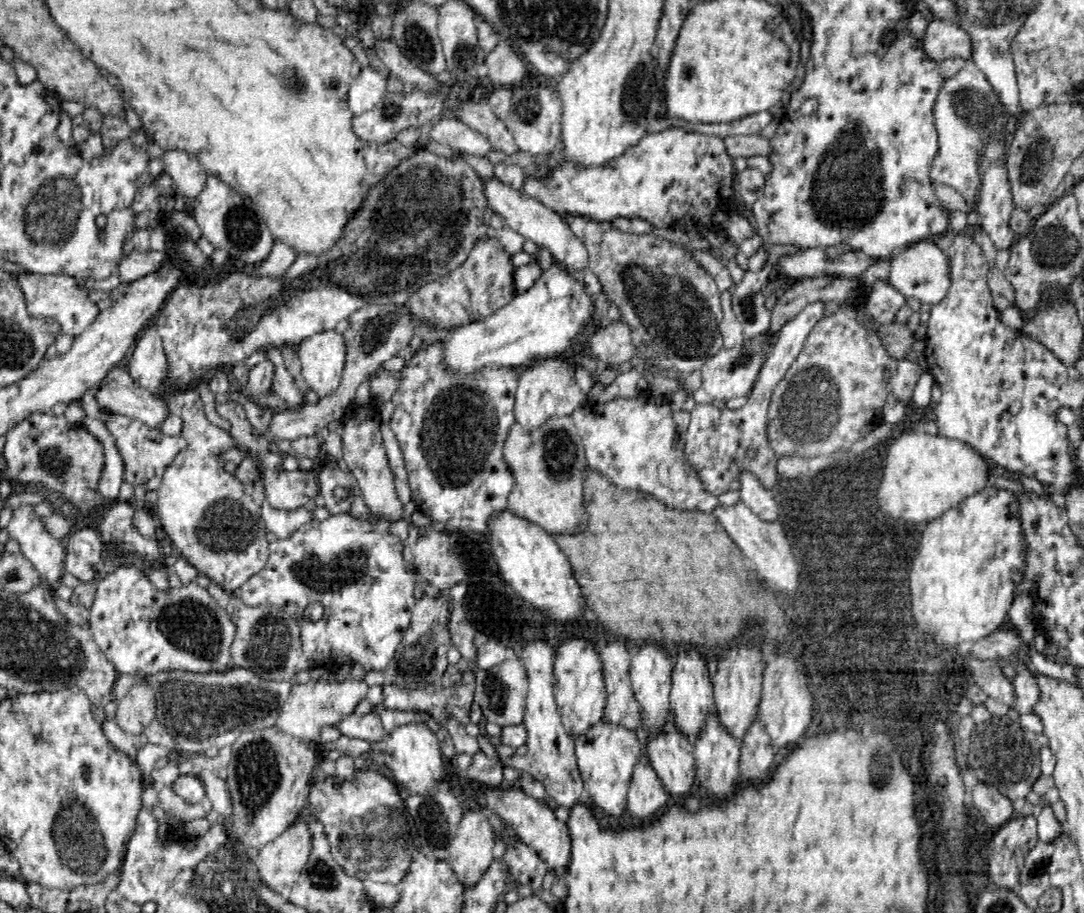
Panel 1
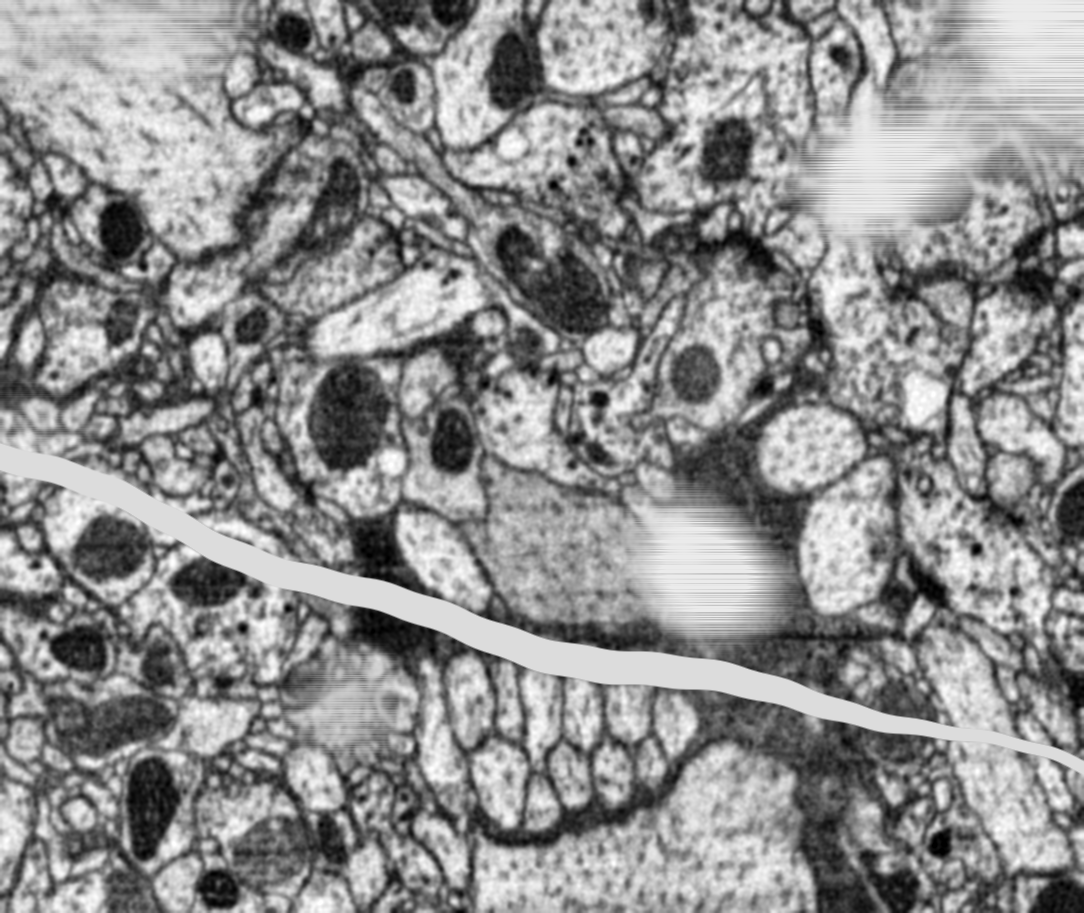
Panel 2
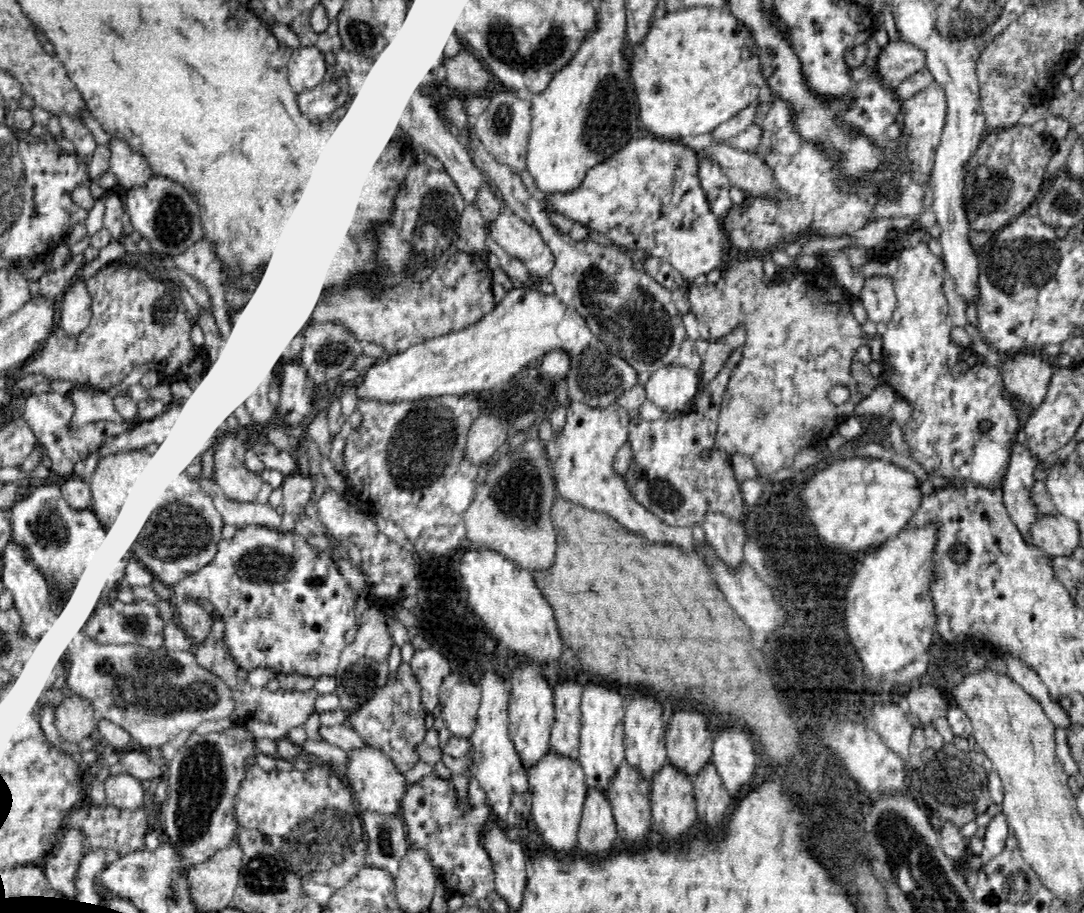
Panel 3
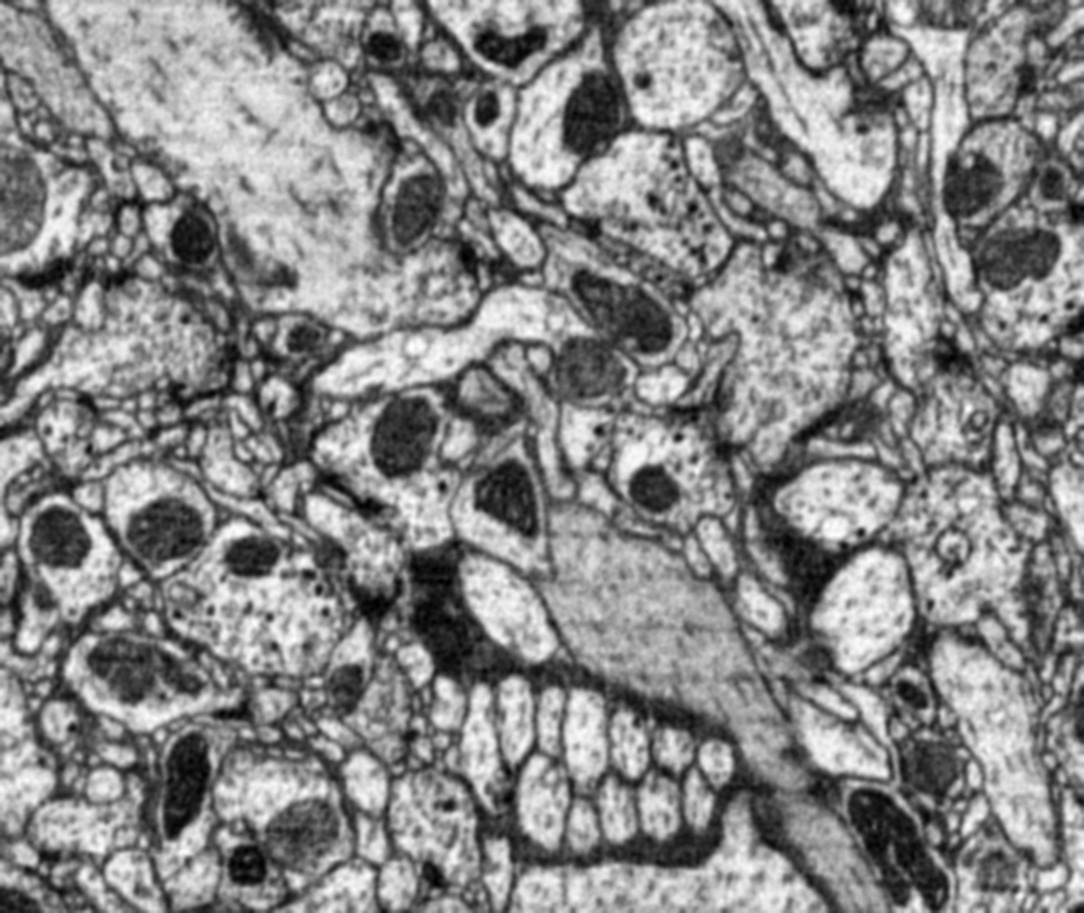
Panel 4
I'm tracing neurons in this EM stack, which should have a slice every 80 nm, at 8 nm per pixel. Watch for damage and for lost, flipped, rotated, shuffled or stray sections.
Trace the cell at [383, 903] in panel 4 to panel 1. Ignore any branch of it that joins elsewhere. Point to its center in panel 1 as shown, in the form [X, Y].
[470, 857]

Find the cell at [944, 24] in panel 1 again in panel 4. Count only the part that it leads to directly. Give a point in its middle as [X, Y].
[880, 55]

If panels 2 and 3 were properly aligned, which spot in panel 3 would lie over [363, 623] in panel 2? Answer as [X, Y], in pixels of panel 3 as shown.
[424, 620]

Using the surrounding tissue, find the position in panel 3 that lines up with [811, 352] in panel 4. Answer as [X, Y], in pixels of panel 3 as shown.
[815, 354]

